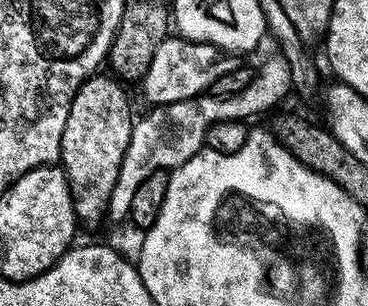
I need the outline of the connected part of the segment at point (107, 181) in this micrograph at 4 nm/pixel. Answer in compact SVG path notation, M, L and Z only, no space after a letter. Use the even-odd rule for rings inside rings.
M100 76L89 77L76 92L60 144L60 161L64 174L68 177L68 186L72 188L72 206L76 212L77 222L84 224L85 221L88 225L96 225L100 220L105 220L108 212L108 200L111 192L114 191L115 184L118 183L119 168L122 167L123 157L130 144L134 124L132 105L128 102L127 91L123 89L125 86L115 76Z

